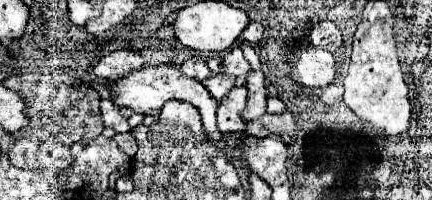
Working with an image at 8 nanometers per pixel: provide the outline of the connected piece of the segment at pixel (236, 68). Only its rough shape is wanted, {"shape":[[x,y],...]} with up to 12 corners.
{"shape":[[241,49],[213,55],[207,65],[213,73],[235,75],[245,85],[251,71]]}

